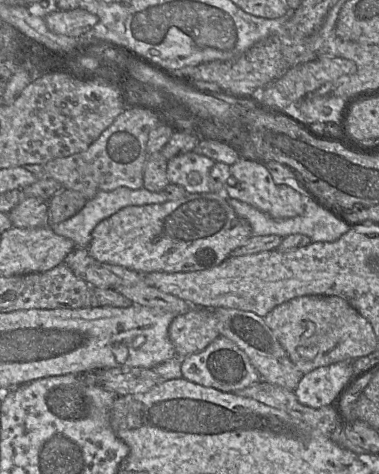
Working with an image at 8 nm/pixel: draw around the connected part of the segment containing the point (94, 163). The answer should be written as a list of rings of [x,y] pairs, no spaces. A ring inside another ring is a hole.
[[[126,107],[85,151],[56,158],[44,164],[30,164],[23,167],[37,179],[51,177],[62,185],[62,189],[79,192],[87,200],[99,192],[112,191],[119,187],[137,190],[144,187],[143,170],[147,159],[148,136],[158,124],[157,118],[149,110]]]

